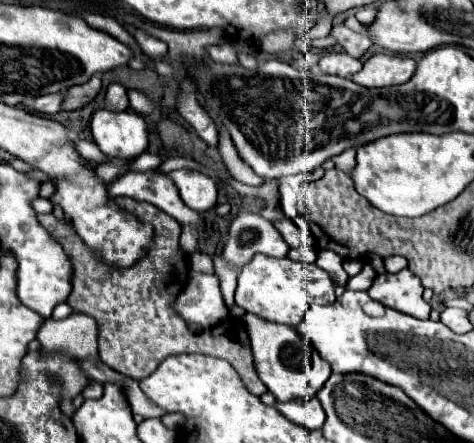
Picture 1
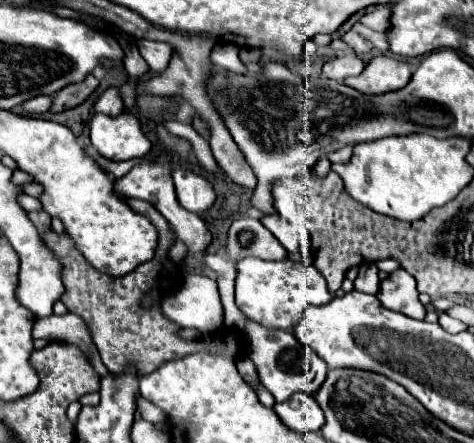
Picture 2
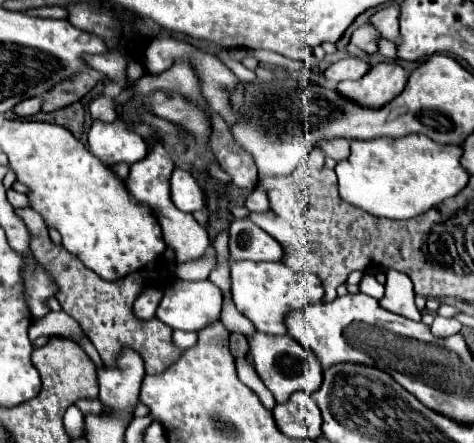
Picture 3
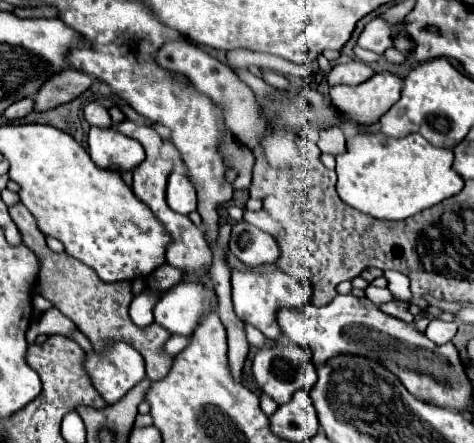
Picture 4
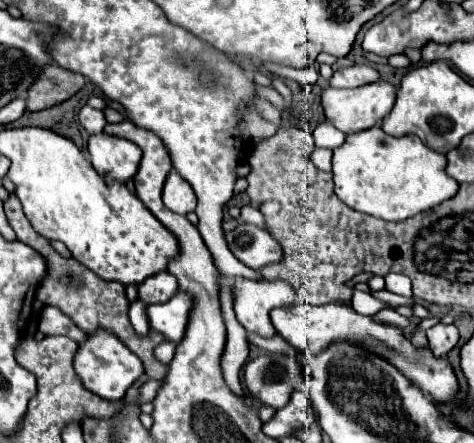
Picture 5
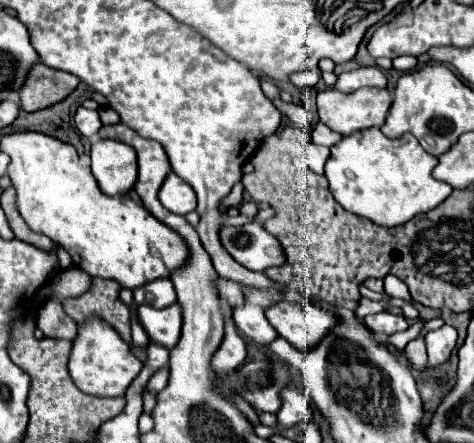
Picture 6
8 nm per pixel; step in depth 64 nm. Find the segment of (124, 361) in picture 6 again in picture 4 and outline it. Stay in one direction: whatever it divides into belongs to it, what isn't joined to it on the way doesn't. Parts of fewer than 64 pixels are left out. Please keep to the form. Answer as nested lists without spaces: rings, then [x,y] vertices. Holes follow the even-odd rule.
[[[108,342],[102,352],[86,352],[84,370],[106,404],[118,402],[146,376],[142,356],[124,342]]]

